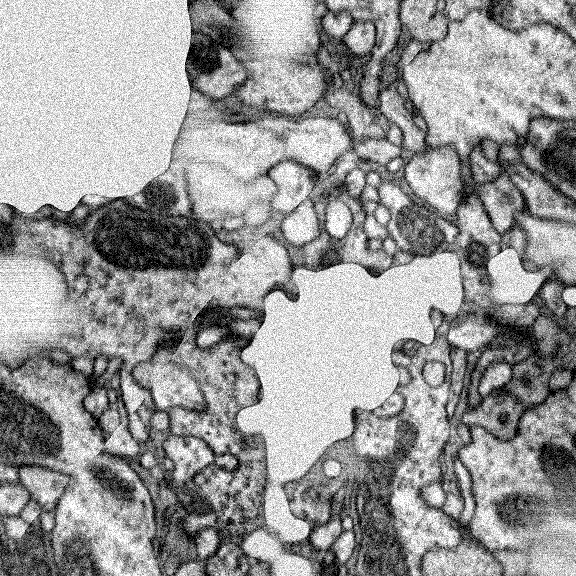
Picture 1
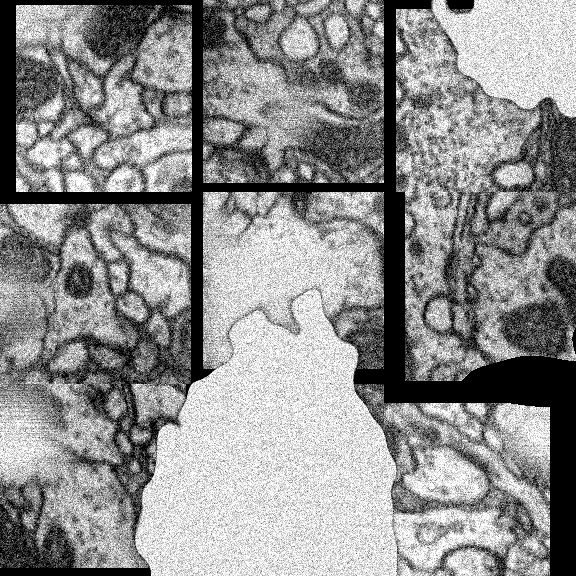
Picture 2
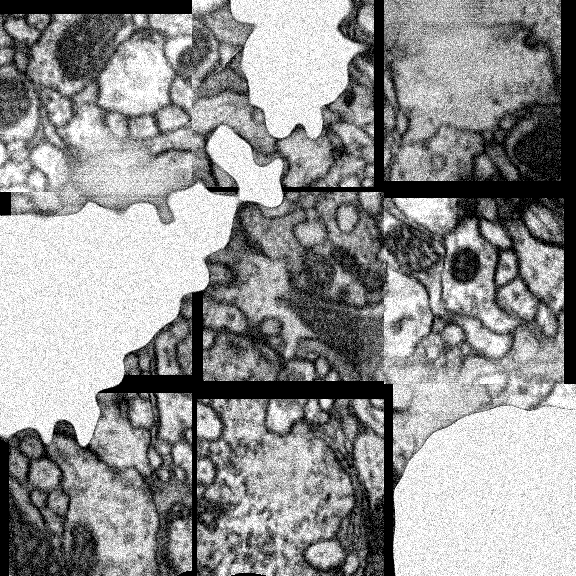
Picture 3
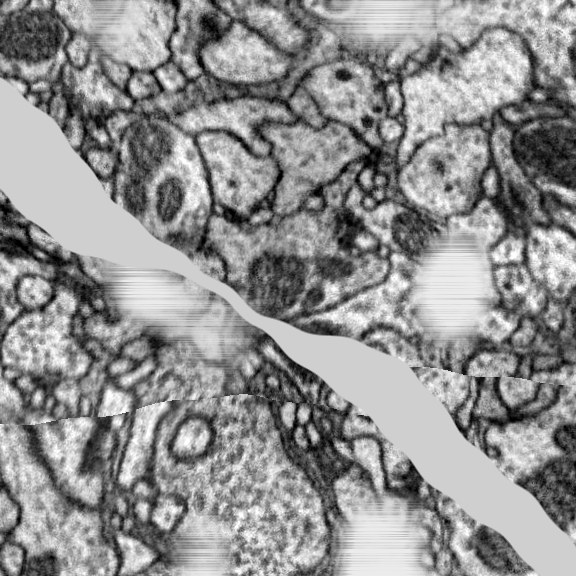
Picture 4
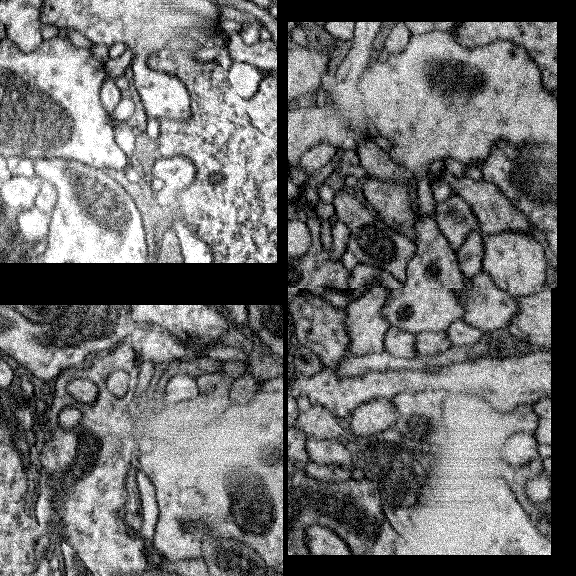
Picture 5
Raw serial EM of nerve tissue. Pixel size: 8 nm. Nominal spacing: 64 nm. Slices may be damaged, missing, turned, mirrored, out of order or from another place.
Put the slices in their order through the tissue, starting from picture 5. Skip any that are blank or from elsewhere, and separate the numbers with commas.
5, 1, 2, 3, 4

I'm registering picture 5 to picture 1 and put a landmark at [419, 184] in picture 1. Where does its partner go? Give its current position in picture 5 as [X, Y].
[376, 203]

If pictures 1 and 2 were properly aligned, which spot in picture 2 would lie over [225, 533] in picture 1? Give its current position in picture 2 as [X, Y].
[418, 171]

